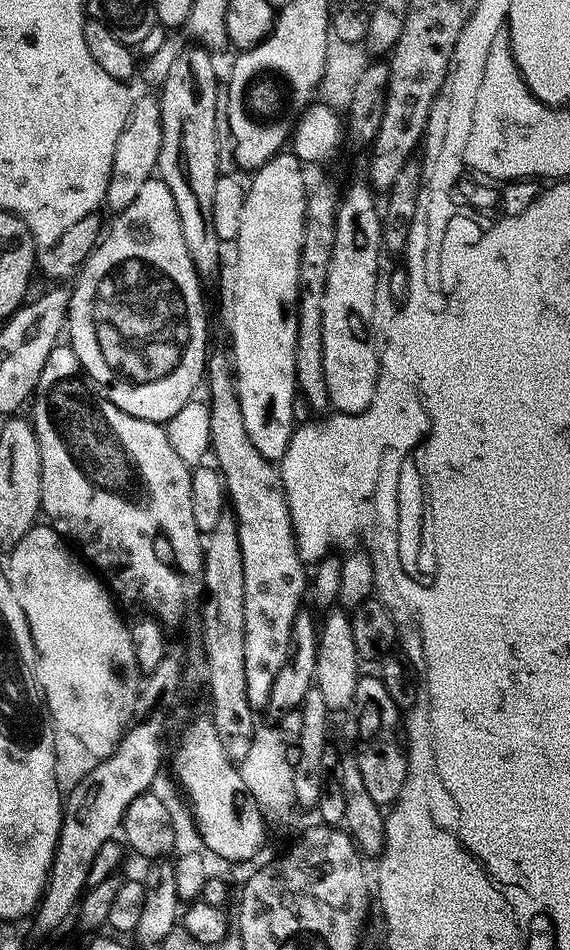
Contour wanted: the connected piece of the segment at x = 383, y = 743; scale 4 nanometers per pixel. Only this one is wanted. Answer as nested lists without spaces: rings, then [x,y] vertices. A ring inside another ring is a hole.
[[[365,675],[358,682],[355,711],[360,711],[360,769],[366,786],[381,806],[392,806],[399,801],[408,787],[410,756],[406,751],[406,740],[402,735],[402,709],[390,698],[383,679],[379,675]]]

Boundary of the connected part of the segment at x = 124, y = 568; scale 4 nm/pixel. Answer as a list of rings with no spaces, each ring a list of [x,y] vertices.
[[[57,346],[54,354],[50,354],[50,362],[46,362],[46,370],[36,388],[35,404],[34,427],[38,446],[42,450],[42,512],[46,520],[48,516],[47,523],[59,536],[64,537],[65,541],[71,542],[79,549],[83,559],[99,573],[105,585],[114,593],[117,601],[125,600],[126,603],[133,604],[136,608],[149,608],[152,611],[149,613],[165,626],[182,623],[187,618],[192,603],[196,599],[199,601],[206,592],[204,584],[206,540],[198,528],[197,519],[194,518],[193,469],[186,462],[182,462],[182,458],[178,458],[174,446],[170,446],[167,427],[139,420],[118,410],[118,406],[109,402],[92,383],[92,379],[84,373],[82,362],[77,358],[76,352],[71,346]]]

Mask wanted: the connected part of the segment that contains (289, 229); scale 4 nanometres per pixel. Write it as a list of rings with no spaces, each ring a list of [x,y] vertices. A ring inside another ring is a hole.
[[[281,154],[275,156],[269,164],[264,165],[255,173],[256,176],[250,180],[244,205],[242,206],[242,226],[240,236],[236,239],[234,251],[236,251],[236,285],[232,288],[232,352],[234,357],[234,379],[236,382],[236,393],[240,395],[242,402],[242,418],[246,422],[246,430],[250,442],[254,442],[254,448],[262,458],[273,462],[283,460],[288,452],[292,436],[298,427],[296,420],[296,400],[298,404],[298,389],[296,386],[296,351],[298,350],[298,298],[300,297],[300,255],[302,254],[302,242],[304,241],[304,223],[308,217],[308,198],[310,189],[304,185],[306,172],[302,163],[294,154]]]

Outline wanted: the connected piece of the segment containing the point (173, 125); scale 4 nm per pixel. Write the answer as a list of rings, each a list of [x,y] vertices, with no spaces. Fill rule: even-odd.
[[[192,46],[182,53],[178,62],[171,67],[170,78],[167,78],[159,93],[162,110],[162,154],[160,155],[159,179],[174,194],[176,209],[180,211],[182,234],[186,238],[186,250],[194,262],[201,277],[208,278],[220,268],[220,248],[222,242],[214,230],[214,190],[218,186],[222,169],[220,169],[220,140],[216,137],[216,119],[222,116],[222,84],[216,81],[216,64],[208,57],[209,49],[204,46]]]

